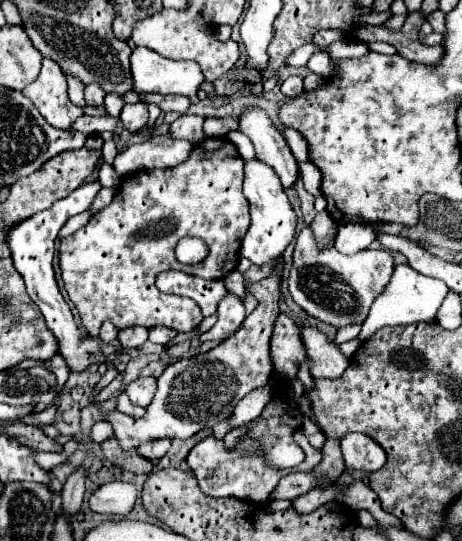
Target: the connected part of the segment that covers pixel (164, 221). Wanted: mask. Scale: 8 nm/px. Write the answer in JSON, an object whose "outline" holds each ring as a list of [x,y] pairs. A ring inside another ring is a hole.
{"outline":[[[209,137],[201,143],[195,145],[193,149],[193,155],[181,163],[179,167],[173,167],[173,169],[143,169],[143,171],[137,171],[133,175],[127,175],[121,179],[119,187],[117,187],[117,193],[111,201],[109,207],[105,207],[103,211],[95,213],[89,223],[85,227],[81,227],[79,231],[75,231],[73,235],[65,237],[61,241],[61,247],[59,247],[59,267],[61,267],[61,277],[63,277],[63,283],[65,283],[65,289],[67,289],[67,295],[69,299],[73,301],[73,305],[77,307],[79,311],[79,317],[81,317],[81,323],[83,327],[87,329],[87,333],[91,337],[97,337],[99,335],[99,327],[103,321],[113,321],[113,325],[117,329],[125,329],[125,327],[133,327],[133,325],[143,325],[143,327],[155,327],[155,325],[163,325],[163,327],[171,327],[175,331],[193,331],[195,327],[199,327],[199,323],[203,321],[203,315],[201,315],[201,309],[199,305],[189,299],[189,297],[181,297],[181,295],[165,295],[161,291],[157,291],[155,287],[155,277],[161,273],[161,271],[167,271],[167,269],[179,269],[179,271],[185,271],[185,273],[191,273],[191,275],[197,275],[197,277],[203,277],[203,279],[223,279],[229,271],[233,271],[237,267],[237,261],[239,261],[239,247],[241,247],[241,239],[249,227],[249,203],[243,195],[243,159],[239,157],[237,149],[225,141],[225,139],[215,139],[215,137]],[[183,237],[201,237],[207,245],[209,245],[209,255],[197,263],[197,265],[183,265],[177,261],[175,257],[175,245],[179,243],[179,239]]]}

